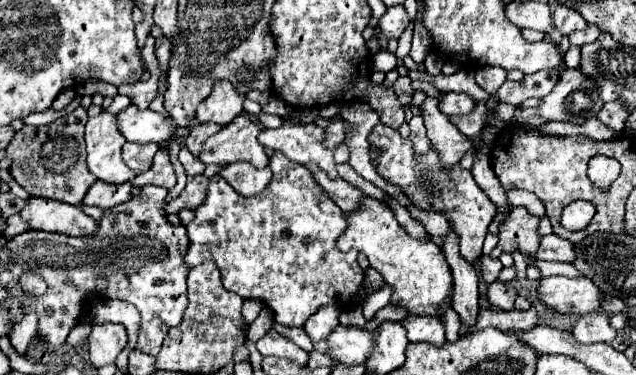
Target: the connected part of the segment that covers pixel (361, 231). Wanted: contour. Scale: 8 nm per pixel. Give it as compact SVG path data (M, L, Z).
M368 197L368 203L356 211L356 215L344 215L346 231L336 241L338 249L344 253L350 249L358 249L368 257L370 267L376 269L384 281L392 287L392 305L398 305L414 315L440 315L440 305L450 295L450 271L444 259L444 253L438 245L416 241L400 229L394 213L378 199Z

